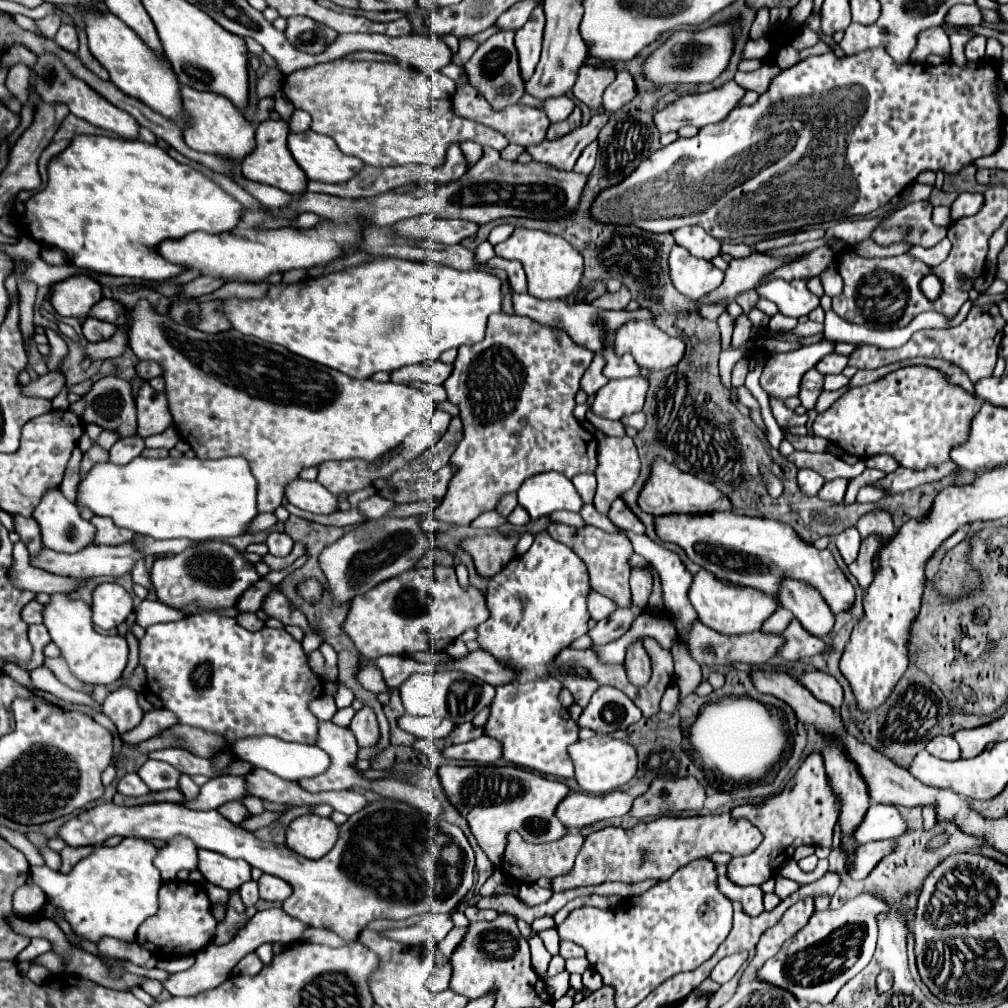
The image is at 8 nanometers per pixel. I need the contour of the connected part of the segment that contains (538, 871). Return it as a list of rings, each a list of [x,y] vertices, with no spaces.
[[[516,832],[508,836],[508,846],[504,852],[504,872],[512,876],[518,882],[536,882],[538,878],[556,878],[562,874],[568,874],[572,870],[572,864],[576,860],[576,854],[580,852],[580,846],[584,844],[584,836],[578,832],[568,832],[562,840],[548,842],[548,844],[528,844],[524,842]]]

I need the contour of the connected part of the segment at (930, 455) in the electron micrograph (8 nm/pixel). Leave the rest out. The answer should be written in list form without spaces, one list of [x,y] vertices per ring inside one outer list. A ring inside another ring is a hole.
[[[908,366],[880,378],[878,382],[848,390],[826,412],[816,416],[812,424],[812,432],[836,444],[848,454],[860,458],[890,454],[898,460],[900,466],[922,470],[930,464],[940,464],[950,460],[950,446],[964,442],[968,438],[968,426],[976,416],[976,410],[980,410],[980,404],[982,402],[976,396],[964,392],[960,386],[950,384],[942,372],[926,366]]]

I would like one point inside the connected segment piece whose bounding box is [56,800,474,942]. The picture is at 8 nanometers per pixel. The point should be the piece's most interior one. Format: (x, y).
(392, 861)

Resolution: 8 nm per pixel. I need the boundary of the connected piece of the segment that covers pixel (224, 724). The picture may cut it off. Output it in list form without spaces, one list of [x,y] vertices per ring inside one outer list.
[[[202,612],[178,622],[146,628],[146,636],[140,640],[140,664],[146,668],[146,690],[156,694],[158,688],[164,708],[172,710],[180,718],[180,724],[222,734],[230,744],[238,738],[264,734],[286,742],[316,744],[318,720],[310,714],[308,704],[310,700],[322,696],[322,680],[308,668],[302,644],[284,628],[248,632],[230,616]]]

